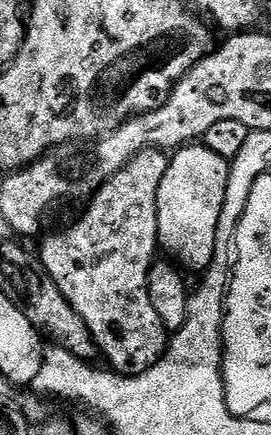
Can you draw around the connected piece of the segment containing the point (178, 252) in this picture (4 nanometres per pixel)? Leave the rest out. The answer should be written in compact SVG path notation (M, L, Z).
M201 142L182 146L169 156L167 174L159 182L157 195L157 242L160 251L186 273L201 274L213 265L230 167L230 161L219 158Z

